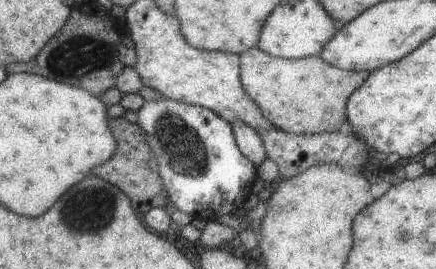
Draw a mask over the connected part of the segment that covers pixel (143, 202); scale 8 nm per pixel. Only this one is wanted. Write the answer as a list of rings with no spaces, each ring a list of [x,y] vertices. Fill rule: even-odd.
[[[124,116],[111,118],[110,128],[117,138],[117,153],[107,163],[93,169],[93,175],[123,190],[130,200],[134,201],[134,209],[138,210],[140,215],[149,212],[151,208],[171,208],[169,194],[162,182],[159,157],[151,149],[145,130],[139,124],[129,122]]]

